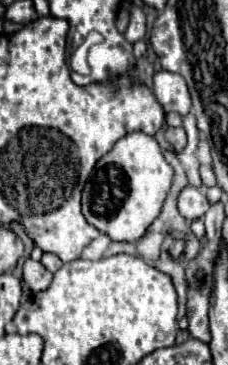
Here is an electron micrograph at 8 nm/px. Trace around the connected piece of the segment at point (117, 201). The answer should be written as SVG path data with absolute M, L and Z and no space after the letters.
M139 130L125 134L111 152L97 160L83 188L83 216L111 240L135 242L159 216L171 182L173 170L163 158L157 140Z

